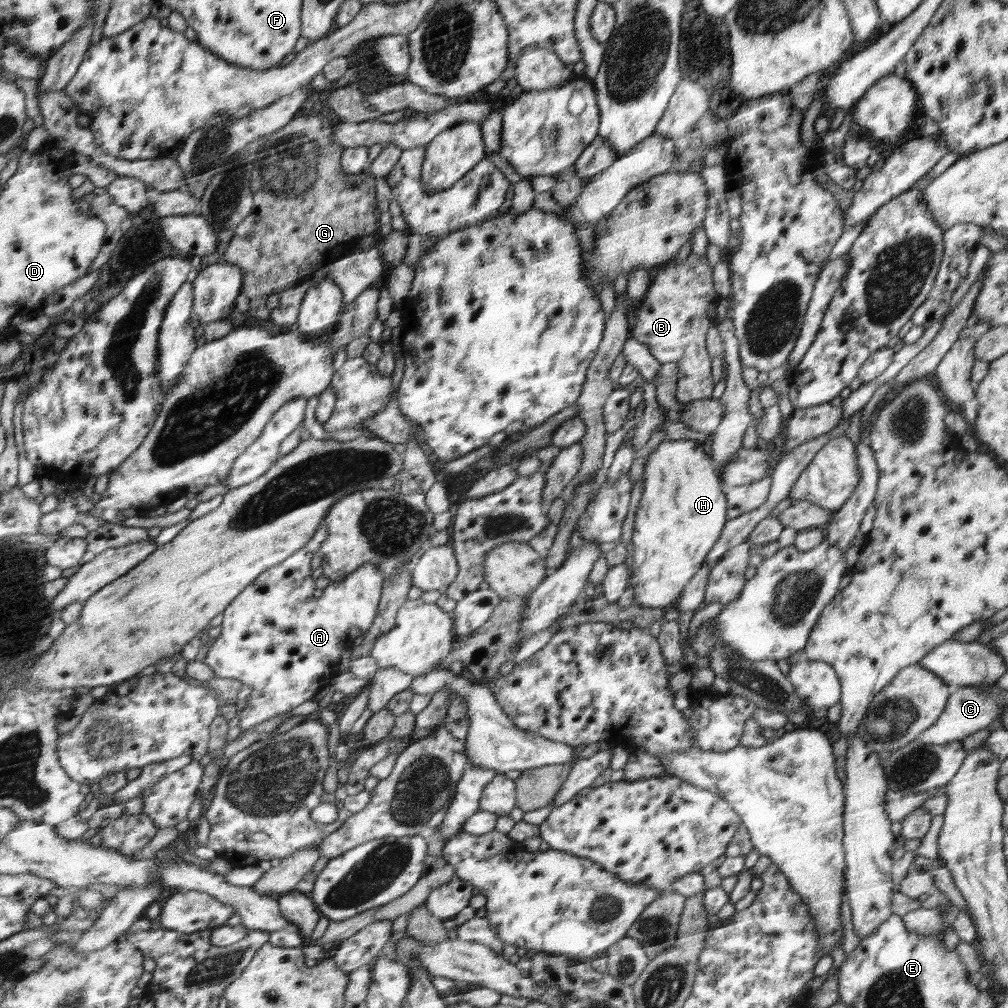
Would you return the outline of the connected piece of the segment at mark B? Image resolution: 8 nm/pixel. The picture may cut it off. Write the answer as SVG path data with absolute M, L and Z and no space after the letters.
M689 250L681 260L672 260L653 272L654 278L644 294L630 338L644 343L660 363L676 362L679 368L676 389L678 402L710 399L714 390L714 378L704 338L716 320L716 306L710 306L716 302L712 266L706 262L706 257Z

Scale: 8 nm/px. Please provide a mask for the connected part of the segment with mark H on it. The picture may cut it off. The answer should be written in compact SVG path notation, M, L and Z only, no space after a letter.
M666 439L660 441L656 449L648 456L642 472L642 494L638 502L638 511L634 518L634 604L648 606L669 606L676 596L691 583L696 572L702 568L704 560L719 541L726 527L726 498L720 492L720 478L712 466L710 456L696 440Z

